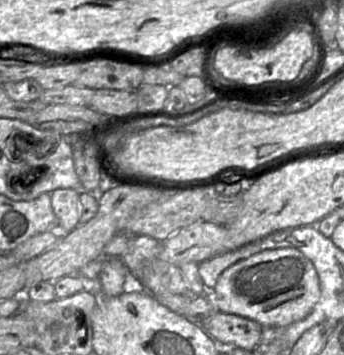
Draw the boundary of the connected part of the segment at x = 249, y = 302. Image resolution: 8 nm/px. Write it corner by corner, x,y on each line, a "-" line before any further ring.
296,248
269,249
226,268
212,289
216,309
259,323
285,327
304,319
320,299
320,282
313,263

